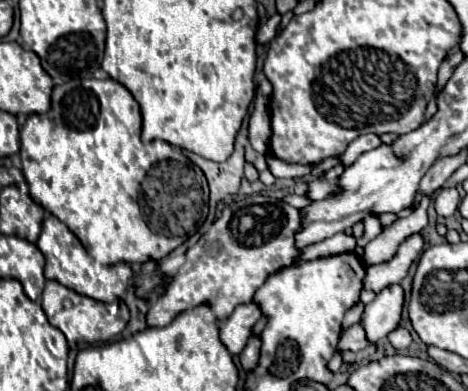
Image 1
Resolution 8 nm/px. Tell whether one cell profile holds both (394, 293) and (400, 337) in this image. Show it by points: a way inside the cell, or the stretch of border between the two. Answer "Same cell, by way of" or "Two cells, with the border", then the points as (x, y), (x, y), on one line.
Two cells, with the border (387, 341), (389, 334), (393, 332), (395, 328), (398, 328), (400, 325)

